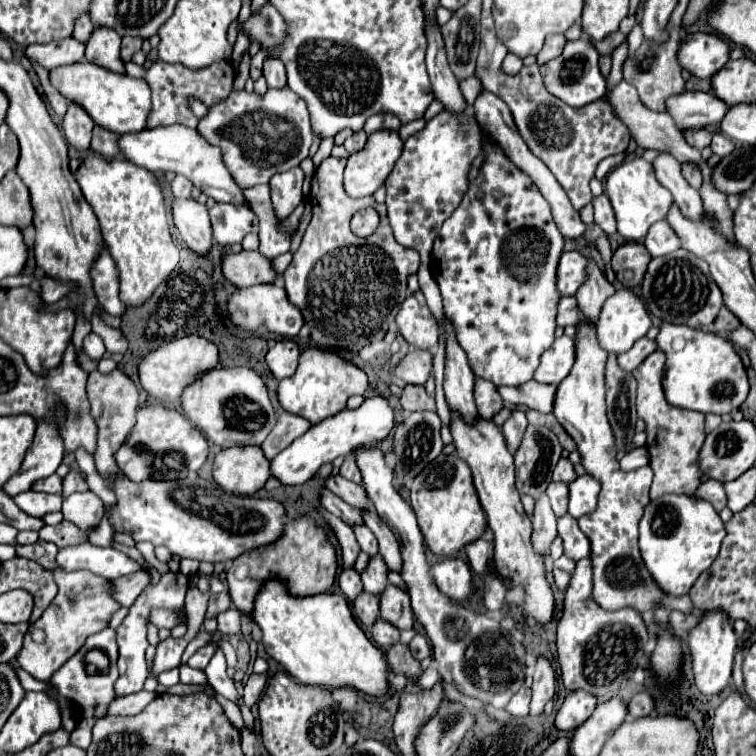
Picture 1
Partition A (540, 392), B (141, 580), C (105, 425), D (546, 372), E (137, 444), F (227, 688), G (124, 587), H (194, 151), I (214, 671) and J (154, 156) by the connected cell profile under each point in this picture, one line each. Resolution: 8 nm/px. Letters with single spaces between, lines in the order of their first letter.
A
B G
C
D
E
F I
H J

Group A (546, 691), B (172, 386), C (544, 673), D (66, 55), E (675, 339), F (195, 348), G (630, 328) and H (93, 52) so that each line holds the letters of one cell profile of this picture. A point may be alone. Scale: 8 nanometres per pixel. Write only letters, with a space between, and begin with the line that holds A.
A C
B F
D
E
G
H

